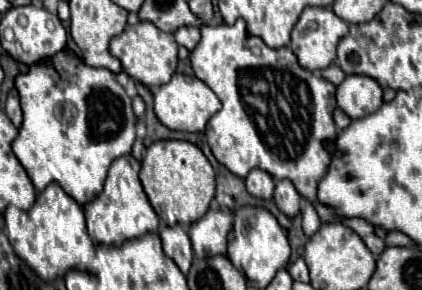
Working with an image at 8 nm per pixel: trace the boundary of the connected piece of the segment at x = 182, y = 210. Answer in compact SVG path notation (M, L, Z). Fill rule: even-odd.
M155 141L151 147L147 147L147 155L141 161L139 179L143 183L143 189L149 197L151 207L155 209L159 221L165 223L165 225L185 225L185 227L189 227L191 223L199 221L207 213L209 203L215 195L213 167L207 161L207 157L203 155L203 151L189 141Z

